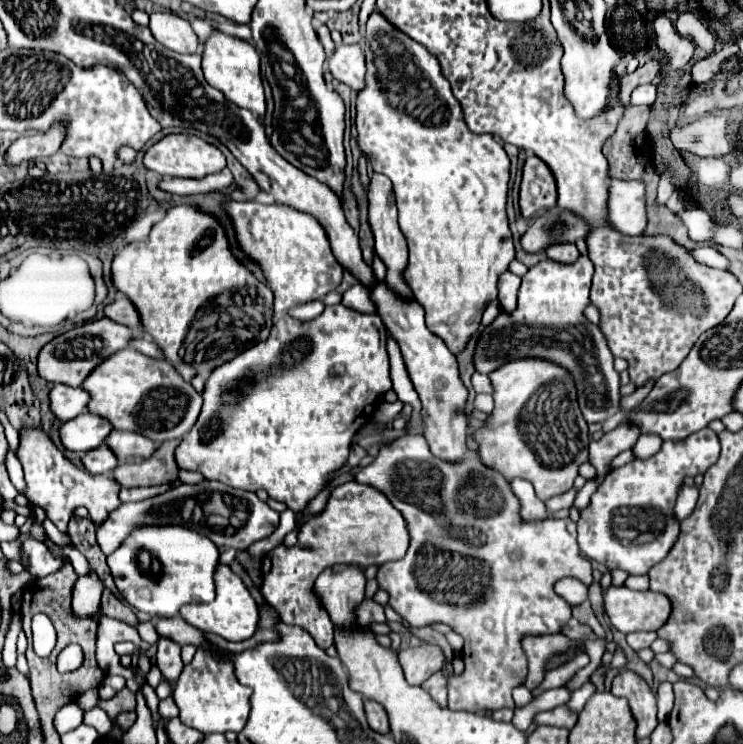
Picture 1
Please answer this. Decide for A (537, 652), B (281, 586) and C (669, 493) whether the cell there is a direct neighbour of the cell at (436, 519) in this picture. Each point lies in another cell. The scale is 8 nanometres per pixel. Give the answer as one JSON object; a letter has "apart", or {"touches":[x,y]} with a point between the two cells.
{"A":{"touches":[525,651]},"B":{"touches":[398,511]},"C":{"touches":[579,547]}}

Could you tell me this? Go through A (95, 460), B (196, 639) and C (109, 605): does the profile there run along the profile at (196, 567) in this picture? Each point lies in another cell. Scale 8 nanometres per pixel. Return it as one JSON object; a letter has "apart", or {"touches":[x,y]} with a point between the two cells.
{"A":"apart","B":{"touches":[169,617]},"C":{"touches":[126,602]}}

